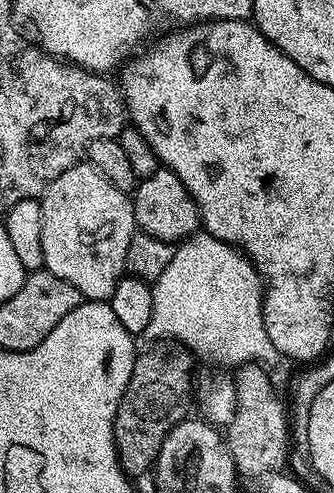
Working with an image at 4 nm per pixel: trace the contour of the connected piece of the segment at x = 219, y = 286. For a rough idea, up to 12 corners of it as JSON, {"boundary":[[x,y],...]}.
{"boundary":[[190,235],[151,284],[148,334],[270,365],[265,288],[244,253]]}

